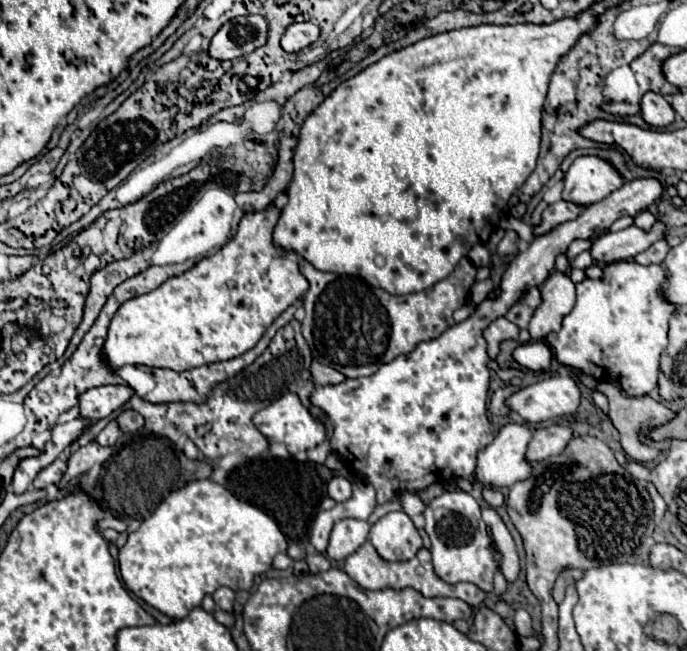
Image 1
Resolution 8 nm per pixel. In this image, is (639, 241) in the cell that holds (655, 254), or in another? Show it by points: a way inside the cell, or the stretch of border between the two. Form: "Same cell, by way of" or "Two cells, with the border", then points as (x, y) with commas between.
Two cells, with the border (633, 261), (633, 259), (640, 252), (644, 252), (644, 250), (647, 250), (653, 243), (656, 243), (656, 240), (663, 239)

